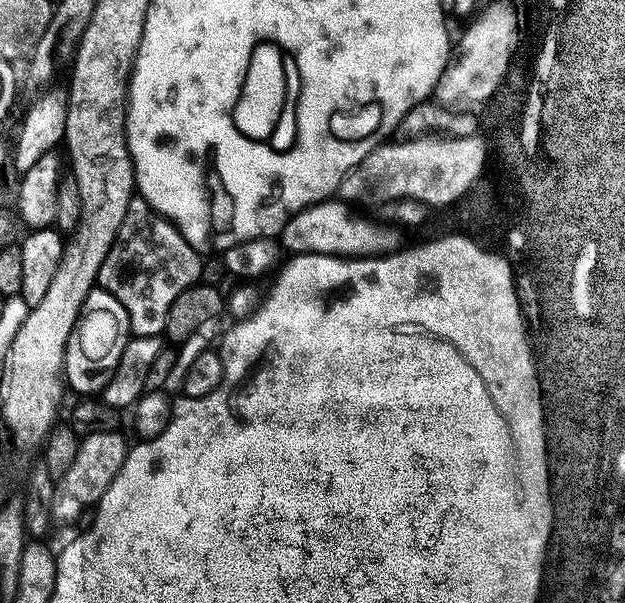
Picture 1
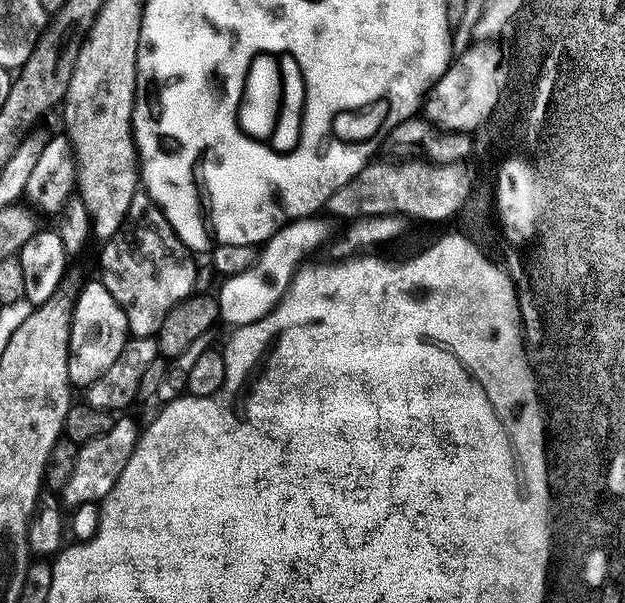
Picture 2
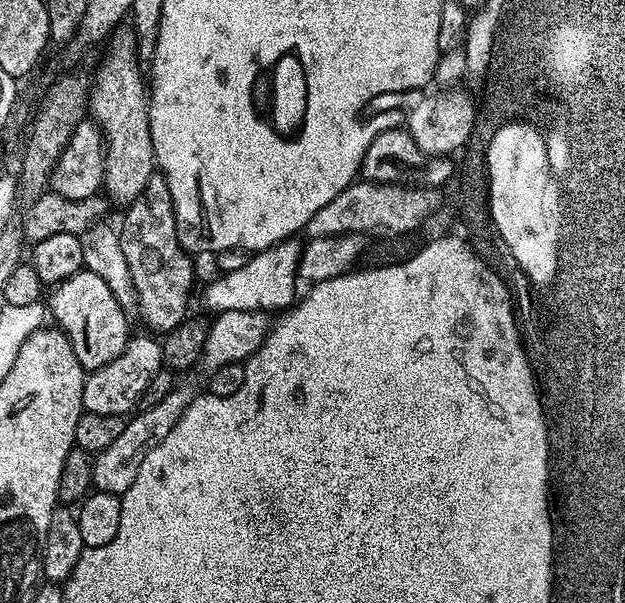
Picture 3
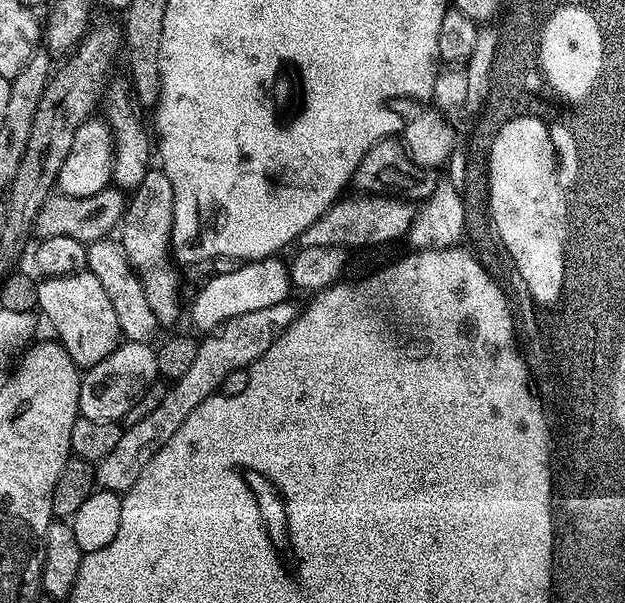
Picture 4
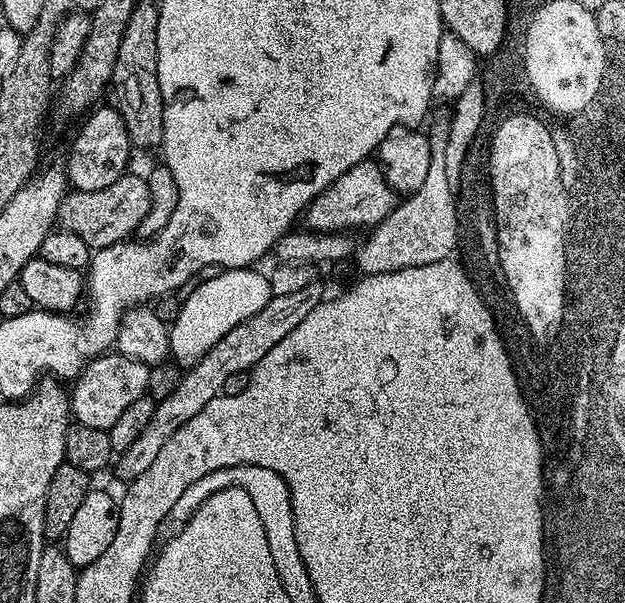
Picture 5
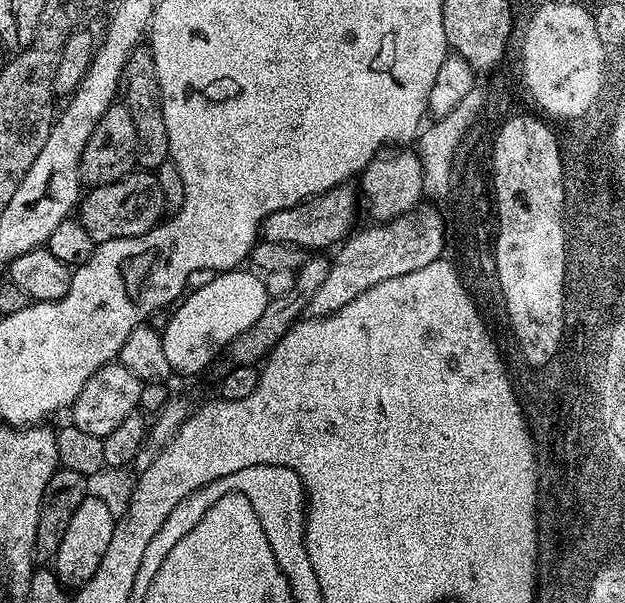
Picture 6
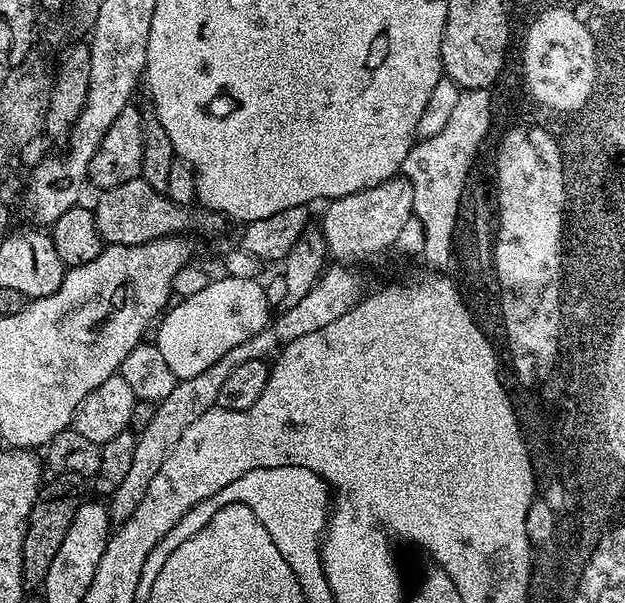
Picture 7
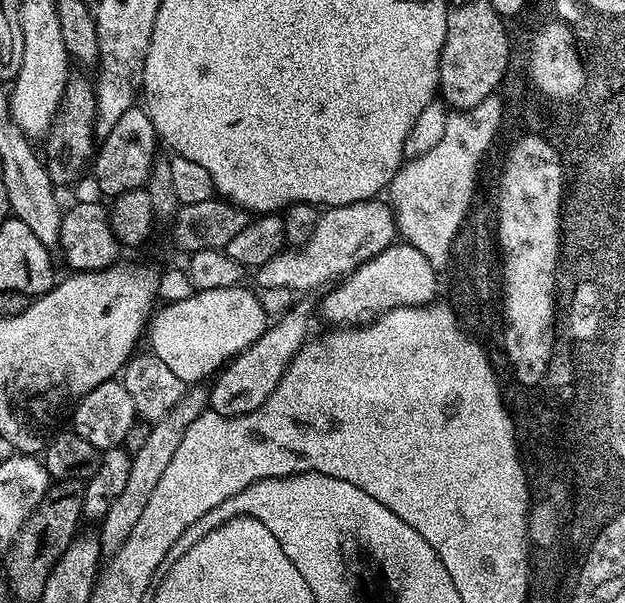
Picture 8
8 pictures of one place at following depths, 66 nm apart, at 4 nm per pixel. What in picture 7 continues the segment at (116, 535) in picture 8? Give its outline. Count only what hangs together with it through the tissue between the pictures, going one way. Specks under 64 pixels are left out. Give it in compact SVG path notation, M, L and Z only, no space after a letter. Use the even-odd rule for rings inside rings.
M269 323L261 332L252 335L246 342L240 342L233 349L226 350L209 369L202 370L193 378L177 381L174 390L156 404L154 418L150 419L150 426L137 435L134 446L134 466L130 466L126 478L122 478L122 482L115 485L113 492L116 493L113 494L112 501L107 501L107 510L113 525L125 524L130 518L130 514L134 514L134 510L138 510L142 498L146 498L146 490L150 486L150 482L158 475L158 470L162 470L162 462L166 462L166 458L170 458L170 454L174 450L174 446L178 446L182 434L196 419L202 418L202 414L206 414L206 410L217 407L218 393L222 390L222 385L231 371L245 362L273 357L283 346L281 339L275 334L273 323Z

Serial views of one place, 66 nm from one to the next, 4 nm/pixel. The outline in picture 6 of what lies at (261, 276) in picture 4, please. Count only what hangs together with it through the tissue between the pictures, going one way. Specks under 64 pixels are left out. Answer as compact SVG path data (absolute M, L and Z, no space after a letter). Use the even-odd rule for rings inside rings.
M233 270L213 275L211 278L205 279L208 281L201 288L194 289L195 287L193 287L175 305L174 311L176 313L169 318L168 325L162 328L164 338L162 350L166 350L166 362L170 362L173 373L179 374L181 372L184 376L198 375L203 368L211 366L212 359L223 348L225 351L231 345L232 341L237 340L246 330L250 330L250 326L254 326L254 322L258 322L258 318L262 318L262 314L269 302L266 286L263 279L255 271L244 271Z

